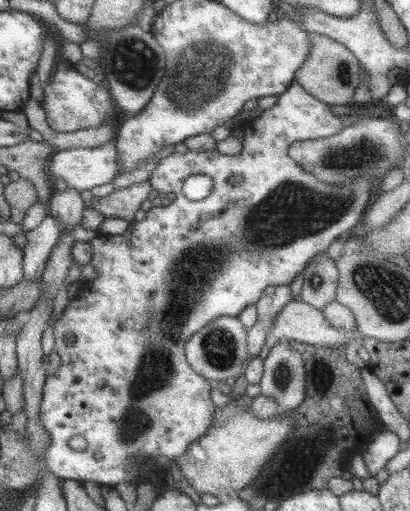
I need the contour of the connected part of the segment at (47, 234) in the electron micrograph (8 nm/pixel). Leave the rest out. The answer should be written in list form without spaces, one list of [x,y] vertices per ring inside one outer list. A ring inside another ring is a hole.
[[[47,212],[44,220],[34,228],[26,232],[27,243],[23,250],[23,280],[37,280],[43,275],[52,247],[58,240],[61,232],[61,222],[58,222]]]

